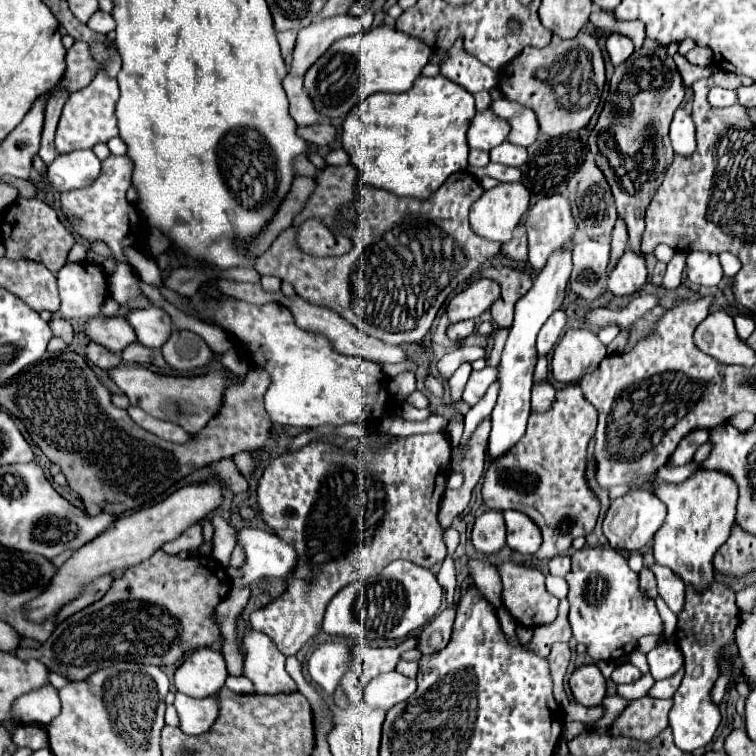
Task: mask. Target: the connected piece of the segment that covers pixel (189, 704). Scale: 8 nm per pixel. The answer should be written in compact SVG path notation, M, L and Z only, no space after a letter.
M175 693L175 709L179 713L181 725L179 729L185 735L203 735L211 729L215 719L219 717L217 695L205 699L193 699L183 693Z

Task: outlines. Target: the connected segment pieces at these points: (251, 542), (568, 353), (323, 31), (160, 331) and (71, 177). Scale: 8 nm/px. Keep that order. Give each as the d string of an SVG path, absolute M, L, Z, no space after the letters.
M241 529L237 533L237 543L245 549L247 563L241 567L243 579L234 580L233 588L239 589L265 577L287 579L297 567L297 551L273 531Z
M567 329L553 349L551 373L559 383L577 383L583 375L591 373L605 355L605 345L591 329Z
M337 15L329 19L317 19L313 25L299 31L297 45L293 51L291 73L303 77L307 69L337 41L347 35L355 35L363 31L359 17L353 15Z
M157 307L131 311L127 313L127 321L133 325L139 343L151 349L161 349L173 331L169 315Z
M91 149L85 151L71 151L65 155L59 155L49 171L49 185L63 193L63 191L71 191L71 189L81 189L81 187L89 187L101 173L101 161L95 157L95 153Z

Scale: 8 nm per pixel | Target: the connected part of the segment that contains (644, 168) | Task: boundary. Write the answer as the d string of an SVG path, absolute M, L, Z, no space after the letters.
M647 37L639 51L615 67L609 83L609 99L589 135L589 151L609 181L617 213L627 223L629 249L637 253L641 253L639 237L645 229L645 209L653 193L659 189L665 169L669 169L673 161L669 123L683 97L685 85L673 63L673 57L667 55L663 45L657 45L657 41L649 41Z

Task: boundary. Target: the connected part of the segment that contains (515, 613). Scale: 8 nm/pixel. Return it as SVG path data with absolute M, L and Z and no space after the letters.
M511 561L499 563L497 571L499 571L501 583L503 583L503 593L501 593L503 605L511 613L515 623L519 623L527 629L535 629L535 627L549 625L549 623L555 621L559 599L545 589L545 573L541 573L535 567L517 565L517 563L511 563Z

